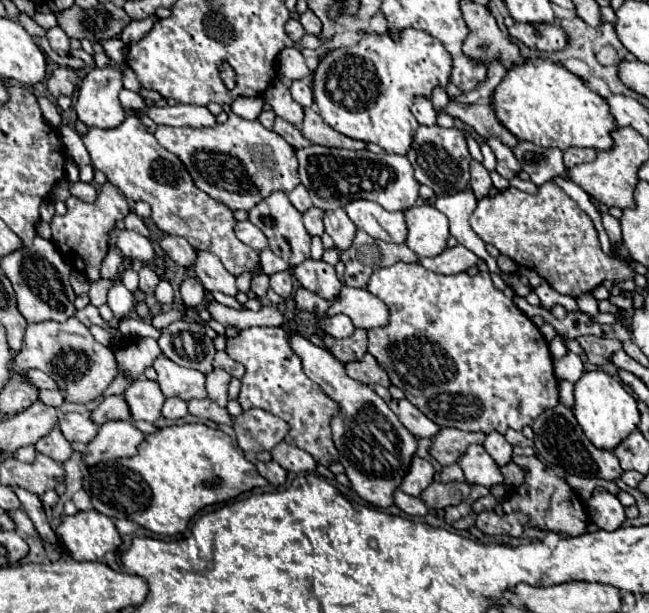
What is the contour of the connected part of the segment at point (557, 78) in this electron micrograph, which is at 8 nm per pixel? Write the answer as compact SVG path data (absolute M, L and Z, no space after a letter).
M529 59L523 65L509 69L493 91L491 101L499 121L521 141L541 147L557 147L561 151L569 147L607 151L613 147L611 133L617 129L617 123L609 111L609 103L561 63Z

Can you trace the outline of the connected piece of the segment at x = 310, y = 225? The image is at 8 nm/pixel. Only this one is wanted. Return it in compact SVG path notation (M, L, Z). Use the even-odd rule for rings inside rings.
M311 207L307 213L303 213L303 223L305 223L305 229L309 231L311 237L315 235L323 235L323 211L317 209L317 207Z

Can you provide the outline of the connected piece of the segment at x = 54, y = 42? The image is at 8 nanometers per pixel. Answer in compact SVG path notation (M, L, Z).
M53 27L47 31L47 39L51 43L51 49L61 55L61 57L67 57L69 55L69 37L67 33L61 29L61 27Z

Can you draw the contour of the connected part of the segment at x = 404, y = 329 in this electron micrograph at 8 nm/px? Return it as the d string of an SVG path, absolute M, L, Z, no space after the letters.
M395 263L391 267L383 267L377 269L369 283L367 283L367 291L371 291L373 295L377 295L387 307L389 307L389 325L381 327L381 329L369 329L369 353L377 359L379 367L383 371L387 371L391 383L395 387L399 387L405 397L427 417L431 417L431 421L435 421L439 427L457 427L461 431L483 431L483 433L491 433L491 431L499 431L505 435L505 431L511 427L515 431L521 431L525 425L533 425L533 421L545 411L551 409L559 403L559 395L557 395L557 377L553 373L553 357L549 351L549 345L545 341L545 337L541 335L541 331L533 325L533 321L523 315L515 303L511 301L511 297L507 297L505 293L501 293L499 289L495 289L489 273L479 273L475 277L467 275L467 273L457 273L457 275L439 275L433 273L429 269L425 269L423 265L409 265L409 263Z

